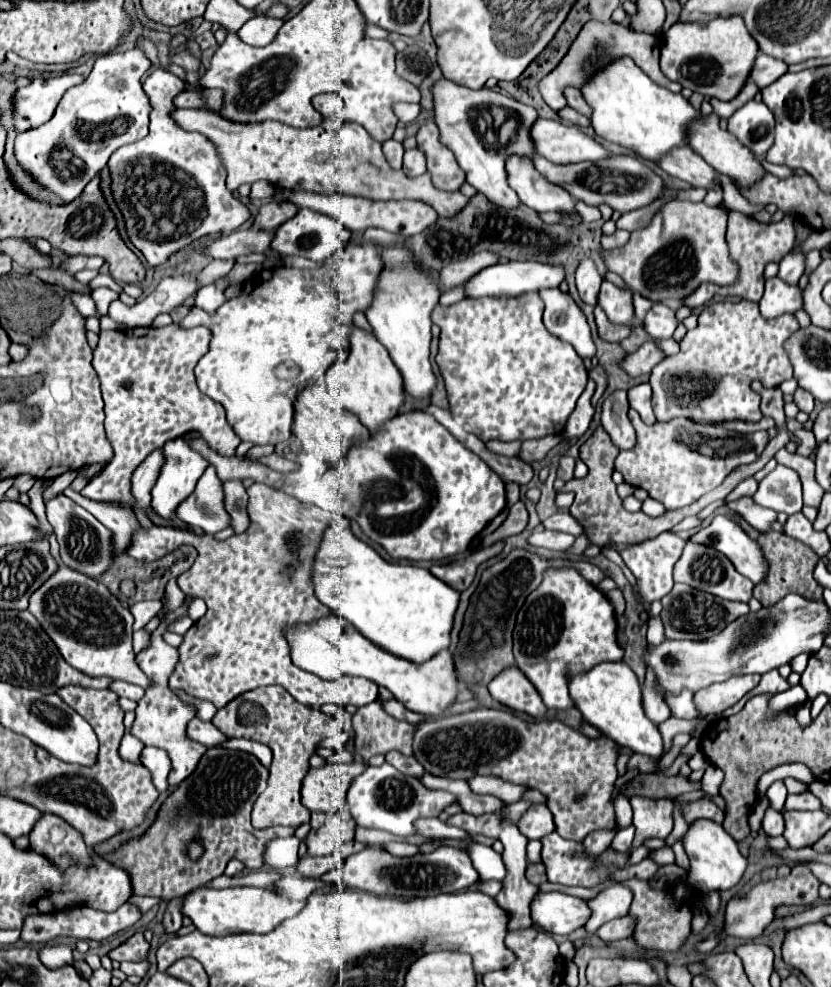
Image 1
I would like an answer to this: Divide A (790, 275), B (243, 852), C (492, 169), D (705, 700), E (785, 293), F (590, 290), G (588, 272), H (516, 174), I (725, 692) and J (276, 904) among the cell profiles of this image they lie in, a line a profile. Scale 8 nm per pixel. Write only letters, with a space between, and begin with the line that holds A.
A
B
C
D I
E
F G
H
J

